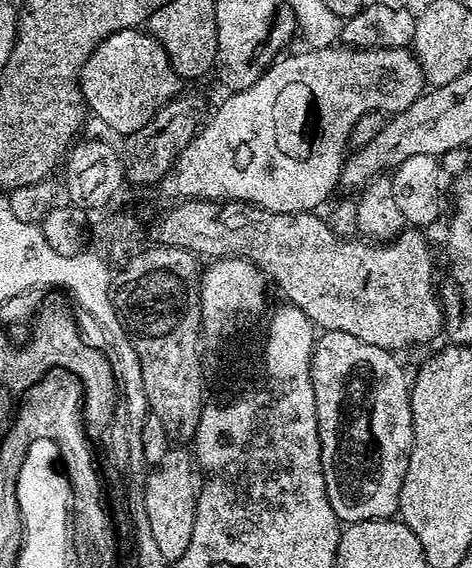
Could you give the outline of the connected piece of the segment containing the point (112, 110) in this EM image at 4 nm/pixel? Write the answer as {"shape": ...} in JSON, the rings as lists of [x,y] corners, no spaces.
{"shape":[[[141,29],[116,31],[97,46],[83,64],[78,81],[83,94],[85,107],[110,129],[121,136],[136,133],[142,126],[148,124],[150,118],[173,97],[181,93],[182,81],[176,71],[172,69],[165,51],[153,37]]]}

